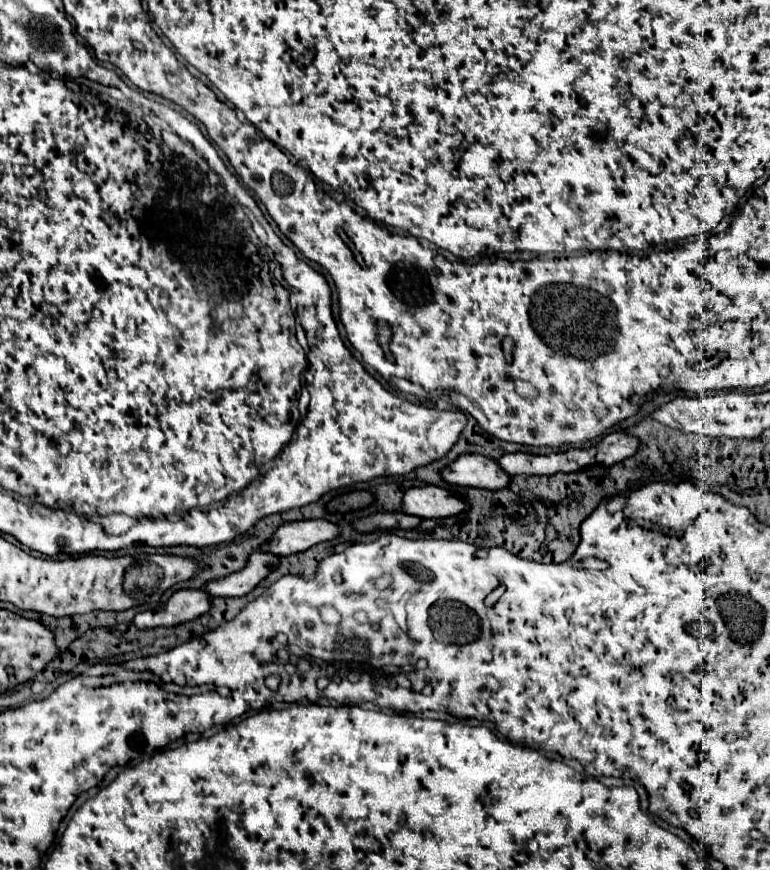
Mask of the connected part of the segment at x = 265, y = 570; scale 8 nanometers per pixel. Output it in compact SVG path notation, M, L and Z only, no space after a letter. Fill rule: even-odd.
M253 552L247 560L247 564L237 570L231 572L223 578L217 580L209 580L205 584L205 592L213 598L217 596L245 596L247 592L251 592L275 566L279 564L277 556L265 554L265 552Z

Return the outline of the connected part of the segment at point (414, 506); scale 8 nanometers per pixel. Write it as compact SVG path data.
M439 486L409 488L401 500L401 512L419 518L445 518L463 512L467 504Z

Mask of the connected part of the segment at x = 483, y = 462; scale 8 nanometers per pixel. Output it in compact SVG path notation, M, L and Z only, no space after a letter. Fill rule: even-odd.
M475 454L459 456L459 460L439 470L439 476L443 482L453 486L473 486L487 490L509 484L509 476L505 472L499 472L499 464L495 464L495 460Z

